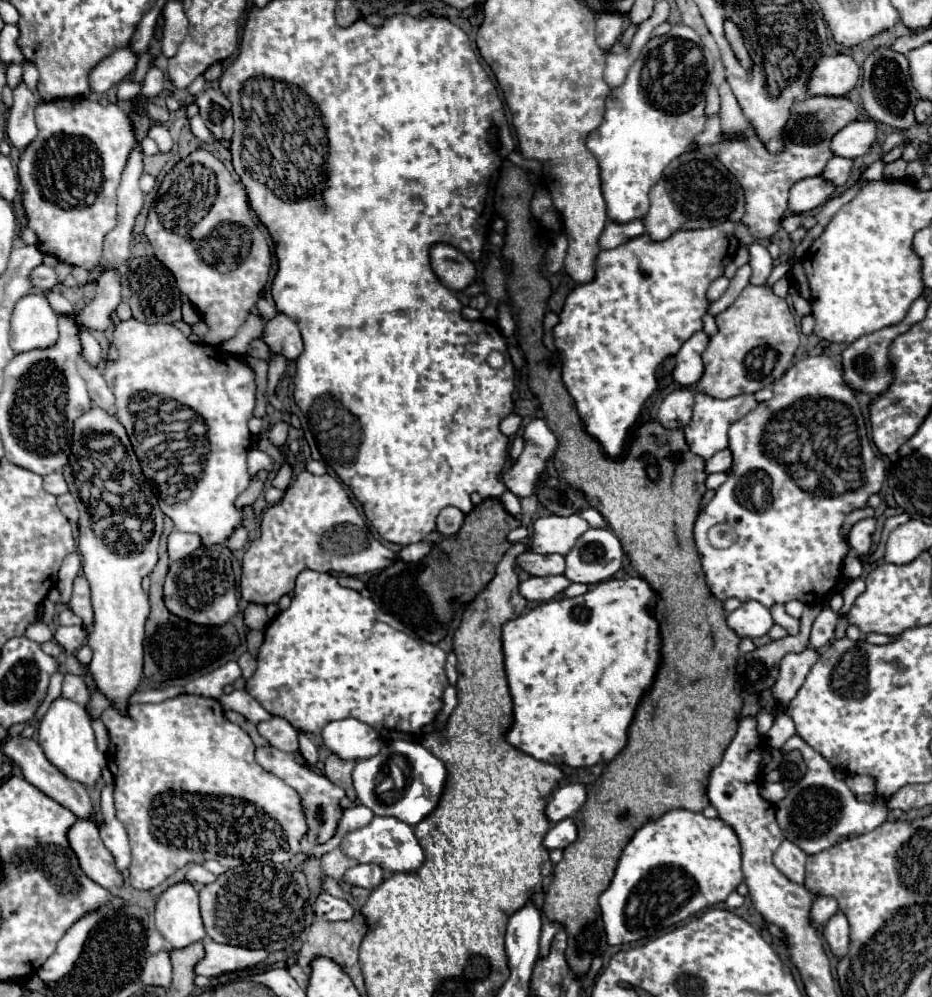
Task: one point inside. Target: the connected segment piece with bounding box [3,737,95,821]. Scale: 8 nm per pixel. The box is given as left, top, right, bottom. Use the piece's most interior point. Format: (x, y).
(26, 753)

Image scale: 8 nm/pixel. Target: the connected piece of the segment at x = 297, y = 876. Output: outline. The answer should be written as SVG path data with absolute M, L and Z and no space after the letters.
M271 861L229 869L199 891L201 917L207 935L217 943L281 951L293 945L313 923L313 909L305 875Z

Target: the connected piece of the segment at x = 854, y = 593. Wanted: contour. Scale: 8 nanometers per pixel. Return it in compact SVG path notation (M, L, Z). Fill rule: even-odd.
M851 579L851 581L847 581L845 589L841 591L841 595L843 595L843 599L845 599L845 605L843 605L841 611L839 611L841 617L847 617L847 613L849 613L851 605L853 605L853 601L861 595L863 589L865 589L865 581L863 581L863 579Z

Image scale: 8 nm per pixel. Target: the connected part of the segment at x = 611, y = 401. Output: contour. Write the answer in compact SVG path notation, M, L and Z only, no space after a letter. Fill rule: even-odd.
M727 221L709 229L677 231L659 243L651 241L649 235L635 237L615 249L601 251L595 261L595 279L575 287L567 295L559 325L555 327L555 347L563 361L563 383L575 401L585 431L601 443L607 457L621 457L625 453L625 437L631 433L647 399L657 389L655 371L661 361L675 355L693 333L703 329L703 315L709 307L705 293L711 281L723 275L727 247L729 261L735 255L737 239L733 237L733 229L735 223Z

